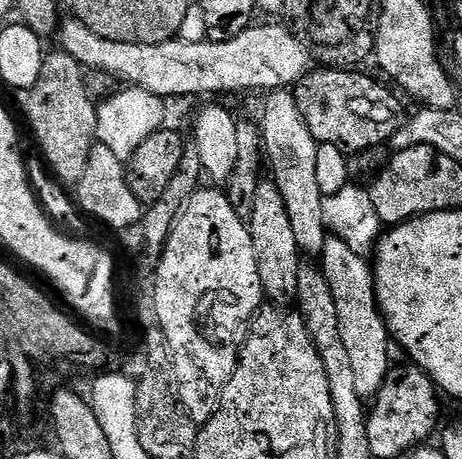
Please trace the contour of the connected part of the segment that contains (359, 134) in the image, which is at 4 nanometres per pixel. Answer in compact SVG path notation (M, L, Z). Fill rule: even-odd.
M355 68L315 69L299 79L293 93L301 116L319 144L333 144L354 156L382 142L390 143L405 121L400 95L390 85L382 86L367 74L358 74Z

